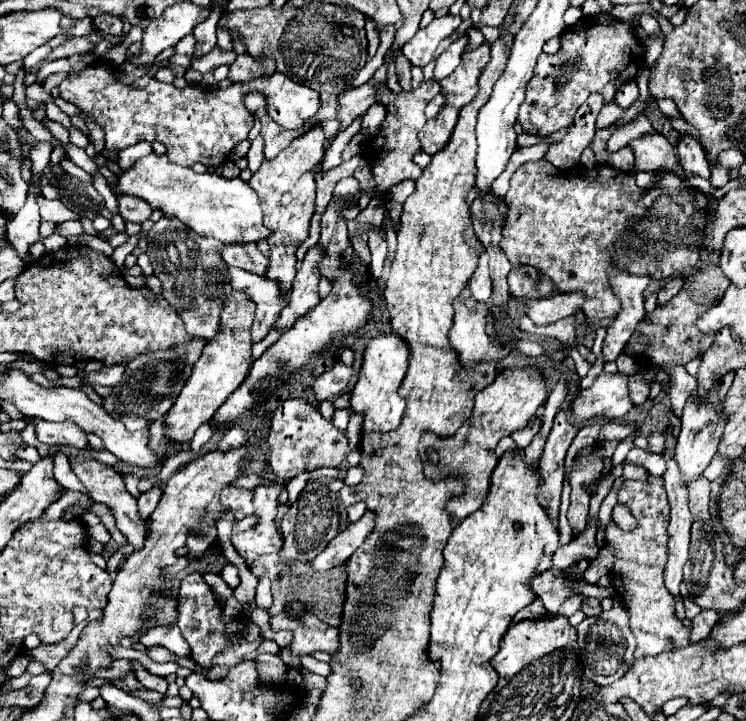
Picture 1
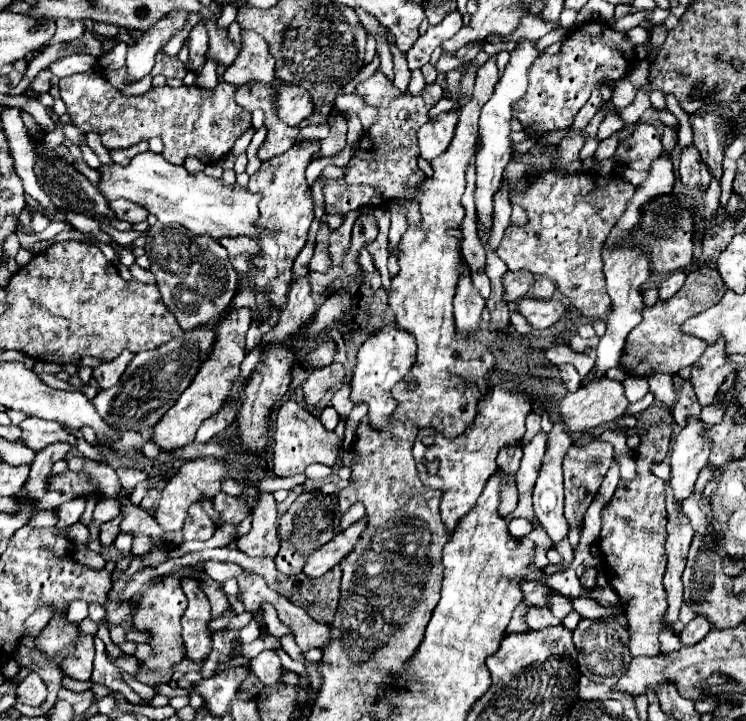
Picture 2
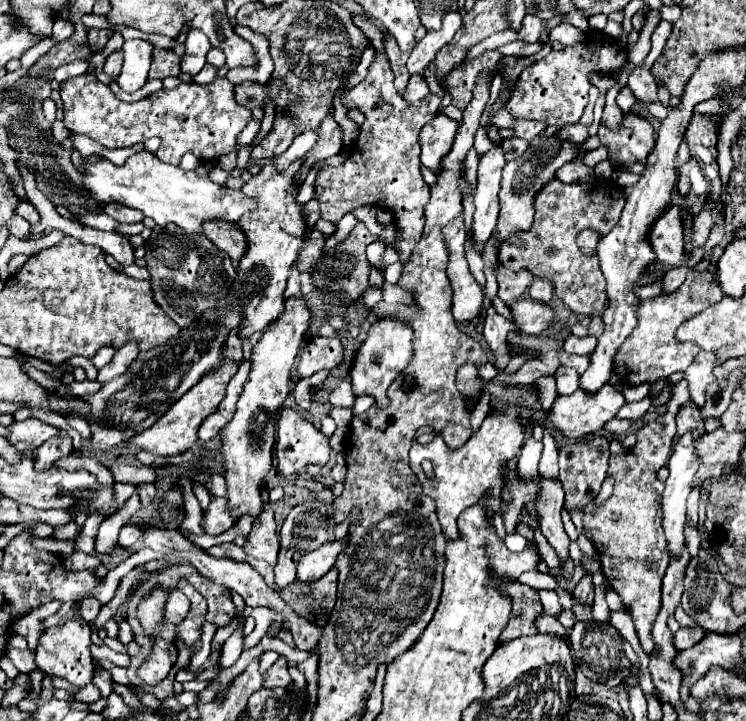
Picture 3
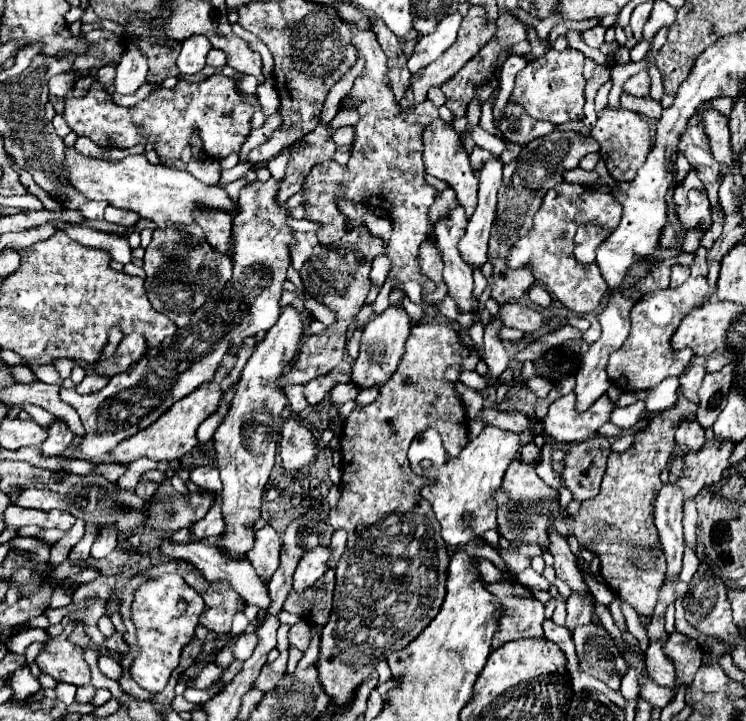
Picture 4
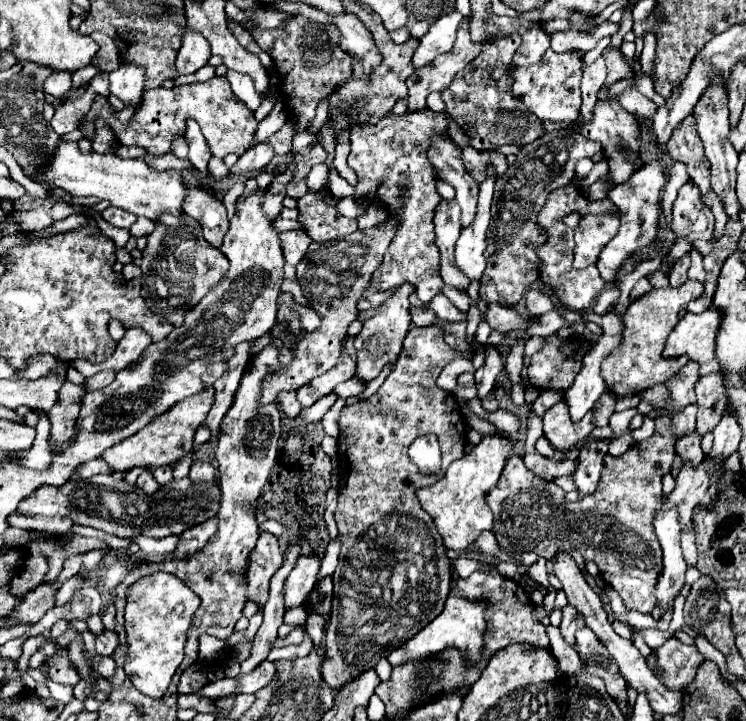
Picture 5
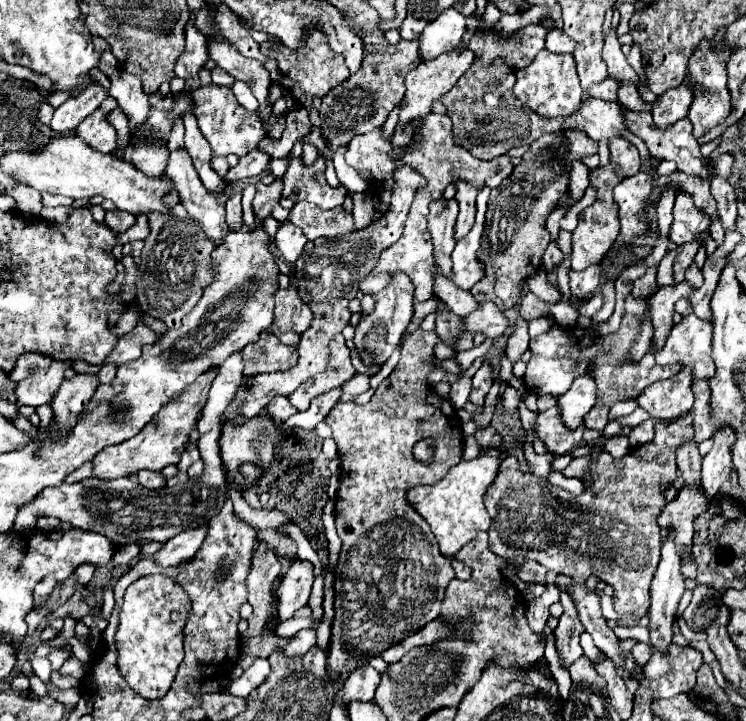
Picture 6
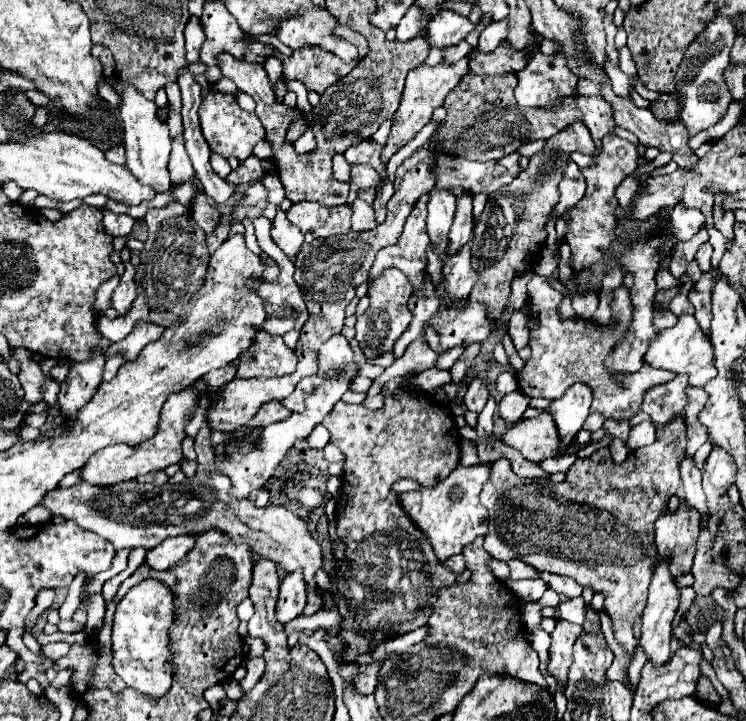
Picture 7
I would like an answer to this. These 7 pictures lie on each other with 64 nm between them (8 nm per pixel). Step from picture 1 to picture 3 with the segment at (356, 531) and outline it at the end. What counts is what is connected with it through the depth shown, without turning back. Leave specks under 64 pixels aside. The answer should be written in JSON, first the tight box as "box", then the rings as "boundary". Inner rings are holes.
{"box":[298,534,350,582],"boundary":[[[346,534],[346,538],[342,540],[326,542],[318,550],[304,554],[298,564],[298,580],[302,582],[320,580],[336,564],[338,554],[344,552],[344,548],[348,548],[348,540],[350,540],[350,534]]]}

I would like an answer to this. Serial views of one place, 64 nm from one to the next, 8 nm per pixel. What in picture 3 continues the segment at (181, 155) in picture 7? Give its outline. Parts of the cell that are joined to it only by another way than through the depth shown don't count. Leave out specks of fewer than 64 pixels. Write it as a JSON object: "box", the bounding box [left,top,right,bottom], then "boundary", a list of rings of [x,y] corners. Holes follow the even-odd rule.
{"box":[204,220,248,264],"boundary":[[[222,220],[206,222],[204,234],[230,256],[232,264],[240,264],[240,256],[244,256],[244,252],[248,250],[248,240],[244,240],[244,234],[234,224]]]}

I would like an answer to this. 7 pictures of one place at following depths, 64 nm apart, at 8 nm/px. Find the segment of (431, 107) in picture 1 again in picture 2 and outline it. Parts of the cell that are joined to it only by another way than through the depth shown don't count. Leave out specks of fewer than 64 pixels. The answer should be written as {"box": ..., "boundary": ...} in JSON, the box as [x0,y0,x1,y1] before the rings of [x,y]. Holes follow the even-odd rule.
{"box":[429,97,456,118],"boundary":[[[442,97],[429,111],[429,117],[435,118],[437,115],[443,112],[449,112],[456,110],[456,103],[453,100],[449,100]]]}

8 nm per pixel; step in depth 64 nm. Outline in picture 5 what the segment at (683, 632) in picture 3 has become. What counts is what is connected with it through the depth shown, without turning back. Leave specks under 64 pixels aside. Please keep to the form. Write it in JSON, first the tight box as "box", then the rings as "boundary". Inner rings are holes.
{"box":[656,636,704,690],"boundary":[[[676,636],[656,648],[658,666],[664,670],[664,686],[668,690],[684,690],[696,676],[704,656],[694,644],[684,644]]]}

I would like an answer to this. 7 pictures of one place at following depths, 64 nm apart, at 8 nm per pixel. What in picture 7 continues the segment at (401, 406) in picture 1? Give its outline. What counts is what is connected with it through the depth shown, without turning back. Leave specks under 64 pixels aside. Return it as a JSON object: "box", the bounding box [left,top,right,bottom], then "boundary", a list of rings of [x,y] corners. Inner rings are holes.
{"box":[356,268,414,352],"boundary":[[[388,268],[378,280],[374,280],[374,284],[368,290],[370,308],[362,316],[358,316],[356,340],[360,344],[380,344],[382,352],[390,352],[394,342],[402,336],[402,332],[412,322],[412,312],[408,310],[408,300],[412,296],[412,292],[414,292],[414,288],[408,282],[408,278],[400,270]]]}

